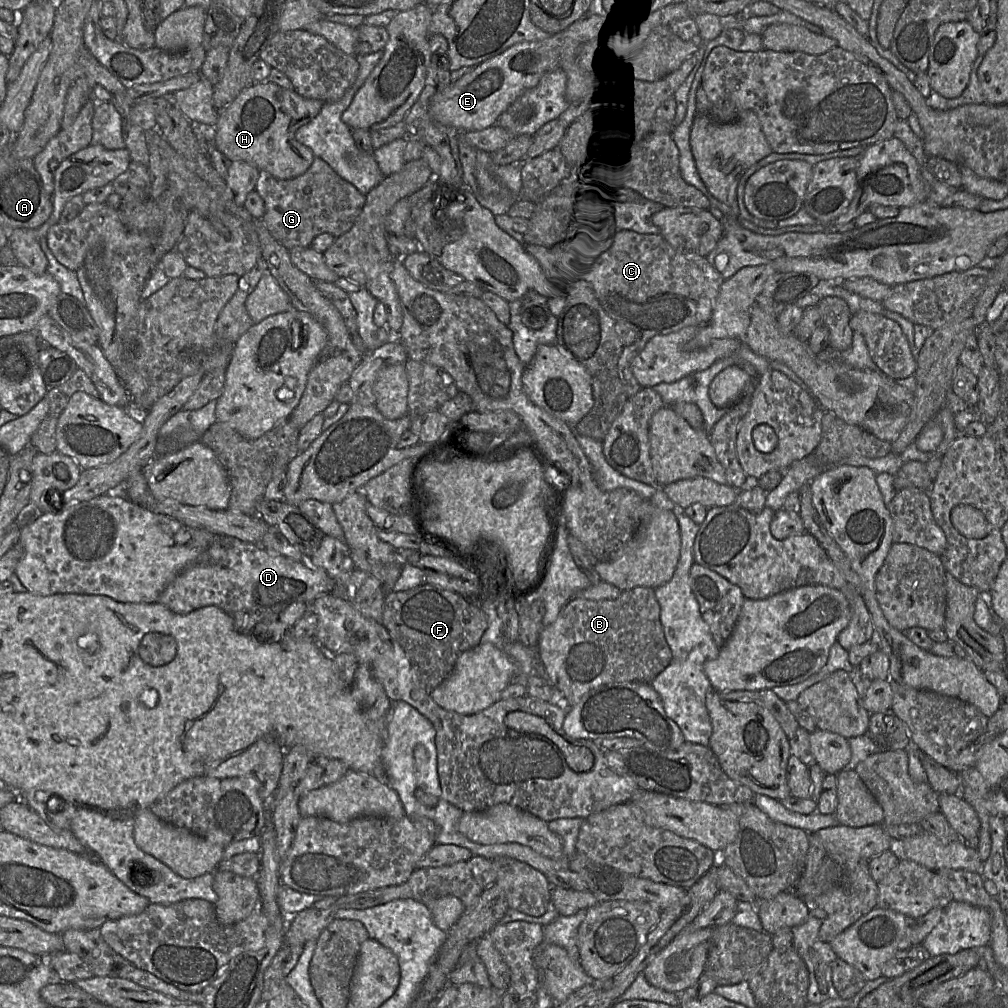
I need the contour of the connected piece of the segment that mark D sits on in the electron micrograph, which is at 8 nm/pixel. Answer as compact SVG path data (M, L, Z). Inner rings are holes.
M231 536L217 537L202 559L180 573L163 590L157 602L177 614L188 614L205 606L217 606L231 616L238 632L250 634L256 624L276 618L291 603L302 601L310 604L317 597L330 593L334 586L335 581L326 571L312 567L308 563L308 558L296 562L280 555L270 554L259 544L244 542Z

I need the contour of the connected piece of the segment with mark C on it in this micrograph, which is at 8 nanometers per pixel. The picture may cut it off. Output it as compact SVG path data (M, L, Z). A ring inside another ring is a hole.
M615 230L610 231L607 237L607 243L605 246L596 254L591 262L581 271L582 275L591 286L596 298L601 304L605 312L612 317L615 321L624 321L632 326L637 332L637 338L633 344L624 347L623 352L618 360L618 375L619 379L624 386L627 396L632 397L641 390L641 385L634 377L631 370L632 360L643 350L646 343L657 335L666 335L672 332L676 332L682 328L688 326L703 326L708 323L712 317L714 304L718 295L720 286L722 285L724 278L719 272L708 262L706 257L702 257L693 253L685 253L676 251L663 237L661 234L640 234L631 230Z

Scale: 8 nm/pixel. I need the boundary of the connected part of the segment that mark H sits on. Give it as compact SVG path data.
M253 83L243 89L226 107L218 110L218 120L209 132L212 146L231 161L242 160L264 170L279 180L289 180L304 174L315 159L312 150L295 139L296 131L311 122L324 102L299 95L272 83Z

